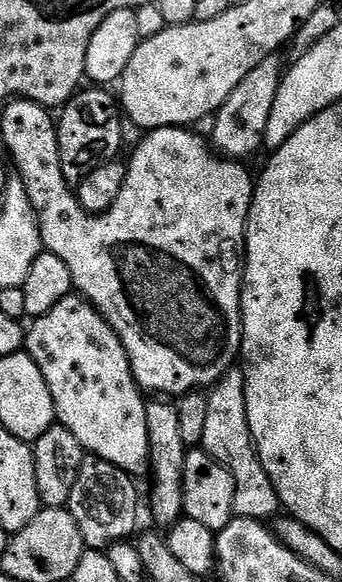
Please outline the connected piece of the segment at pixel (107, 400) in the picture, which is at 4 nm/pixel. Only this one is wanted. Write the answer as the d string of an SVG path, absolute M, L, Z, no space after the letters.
M71 293L59 300L59 304L51 308L51 312L32 319L31 325L25 336L23 350L31 356L31 360L35 360L35 364L39 364L39 372L43 372L47 388L51 388L57 422L66 426L71 436L75 436L75 440L79 440L81 447L92 457L107 460L130 476L141 473L144 475L149 468L145 407L147 398L133 378L131 364L119 336L105 323L105 317L86 298Z

